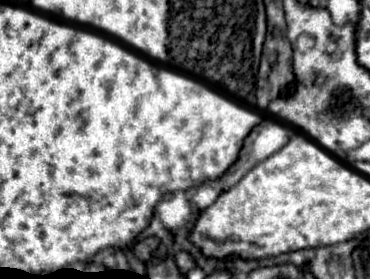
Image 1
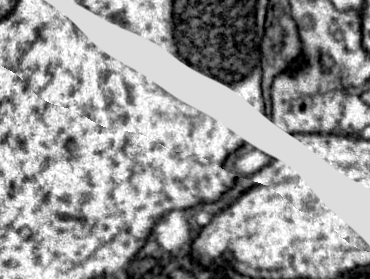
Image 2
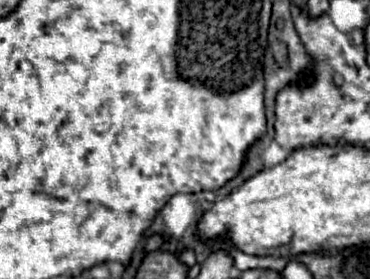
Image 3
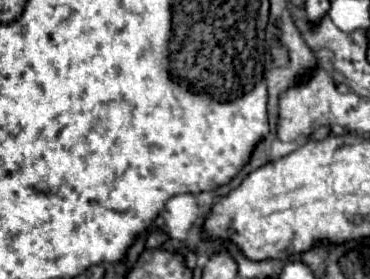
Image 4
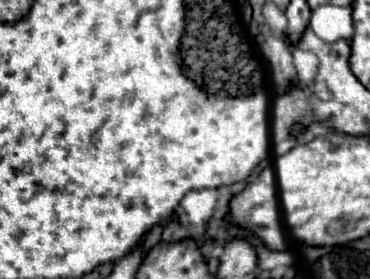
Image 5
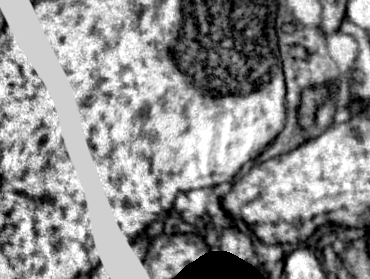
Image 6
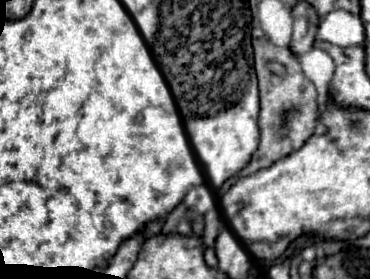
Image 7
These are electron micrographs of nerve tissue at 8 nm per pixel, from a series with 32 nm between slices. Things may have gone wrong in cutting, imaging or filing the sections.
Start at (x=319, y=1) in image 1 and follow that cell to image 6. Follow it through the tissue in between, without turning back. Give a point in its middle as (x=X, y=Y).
(x=334, y=2)

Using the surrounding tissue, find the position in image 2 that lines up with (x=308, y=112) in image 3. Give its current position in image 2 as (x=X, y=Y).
(x=302, y=100)

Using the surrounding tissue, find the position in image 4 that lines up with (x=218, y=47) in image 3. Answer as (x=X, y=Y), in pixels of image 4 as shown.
(x=216, y=47)

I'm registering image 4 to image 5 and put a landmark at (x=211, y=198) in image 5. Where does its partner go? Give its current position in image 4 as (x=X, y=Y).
(x=196, y=203)

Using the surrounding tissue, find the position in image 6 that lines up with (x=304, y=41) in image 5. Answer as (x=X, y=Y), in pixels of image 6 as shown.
(x=342, y=25)

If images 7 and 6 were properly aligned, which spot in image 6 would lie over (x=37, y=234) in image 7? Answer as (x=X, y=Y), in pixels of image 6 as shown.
(x=22, y=246)

